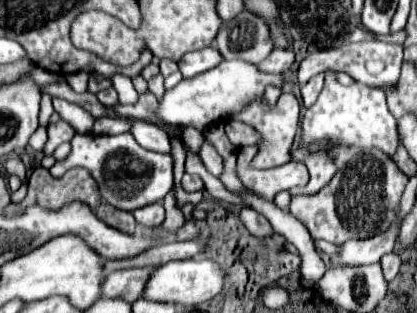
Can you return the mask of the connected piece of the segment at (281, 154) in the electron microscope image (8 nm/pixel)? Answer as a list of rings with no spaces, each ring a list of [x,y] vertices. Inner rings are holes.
[[[283,92],[277,100],[275,106],[269,106],[267,102],[261,100],[253,100],[245,110],[241,112],[235,112],[231,114],[231,120],[237,120],[237,122],[245,122],[249,126],[253,126],[259,134],[261,134],[261,142],[259,142],[259,152],[257,156],[253,158],[253,164],[251,168],[261,168],[261,170],[267,170],[267,168],[275,168],[275,166],[283,166],[291,160],[291,144],[293,144],[293,138],[295,138],[295,132],[297,132],[297,124],[299,124],[299,102],[293,94],[289,92]]]

